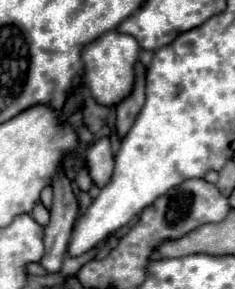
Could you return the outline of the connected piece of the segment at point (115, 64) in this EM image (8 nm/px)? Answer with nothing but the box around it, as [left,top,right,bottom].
[82,31,140,107]

